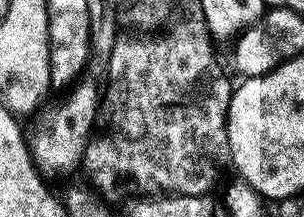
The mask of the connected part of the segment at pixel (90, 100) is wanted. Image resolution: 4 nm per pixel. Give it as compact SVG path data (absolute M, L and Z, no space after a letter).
M82 82L78 83L80 86L64 102L57 103L48 114L40 113L35 131L30 131L31 159L40 174L48 179L55 178L58 174L71 174L75 169L80 169L83 153L87 151L87 143L91 141L96 129L101 113L101 90L91 82Z

